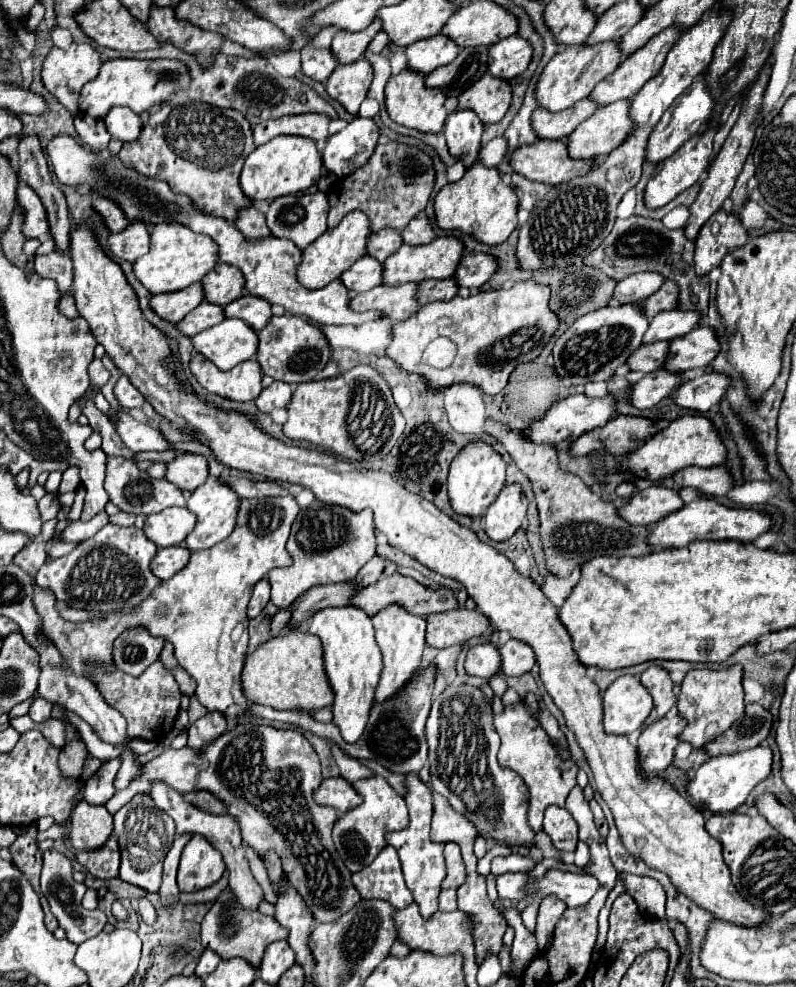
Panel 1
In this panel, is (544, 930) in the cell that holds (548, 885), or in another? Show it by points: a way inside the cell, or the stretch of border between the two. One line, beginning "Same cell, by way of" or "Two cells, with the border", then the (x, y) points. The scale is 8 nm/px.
Two cells, with the border (535, 931), (538, 911), (541, 902), (544, 899), (547, 899), (548, 897), (558, 898), (559, 900), (562, 900), (568, 906), (568, 908)

